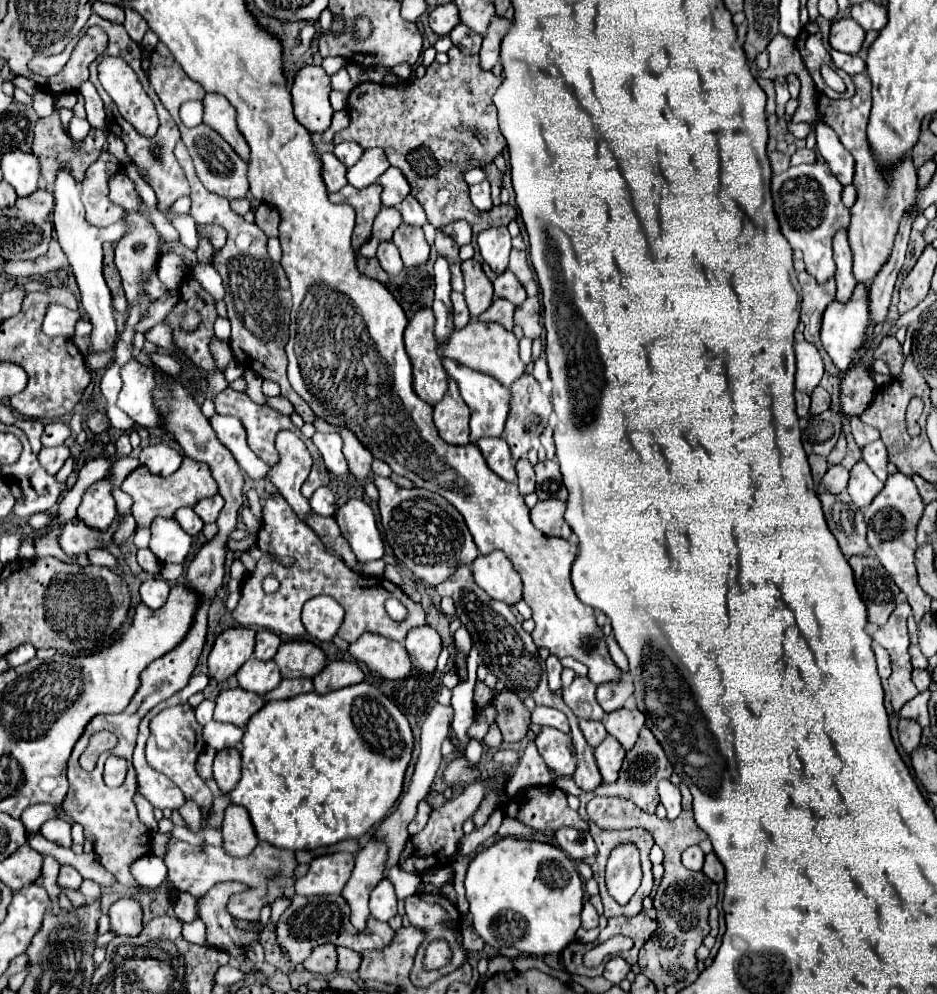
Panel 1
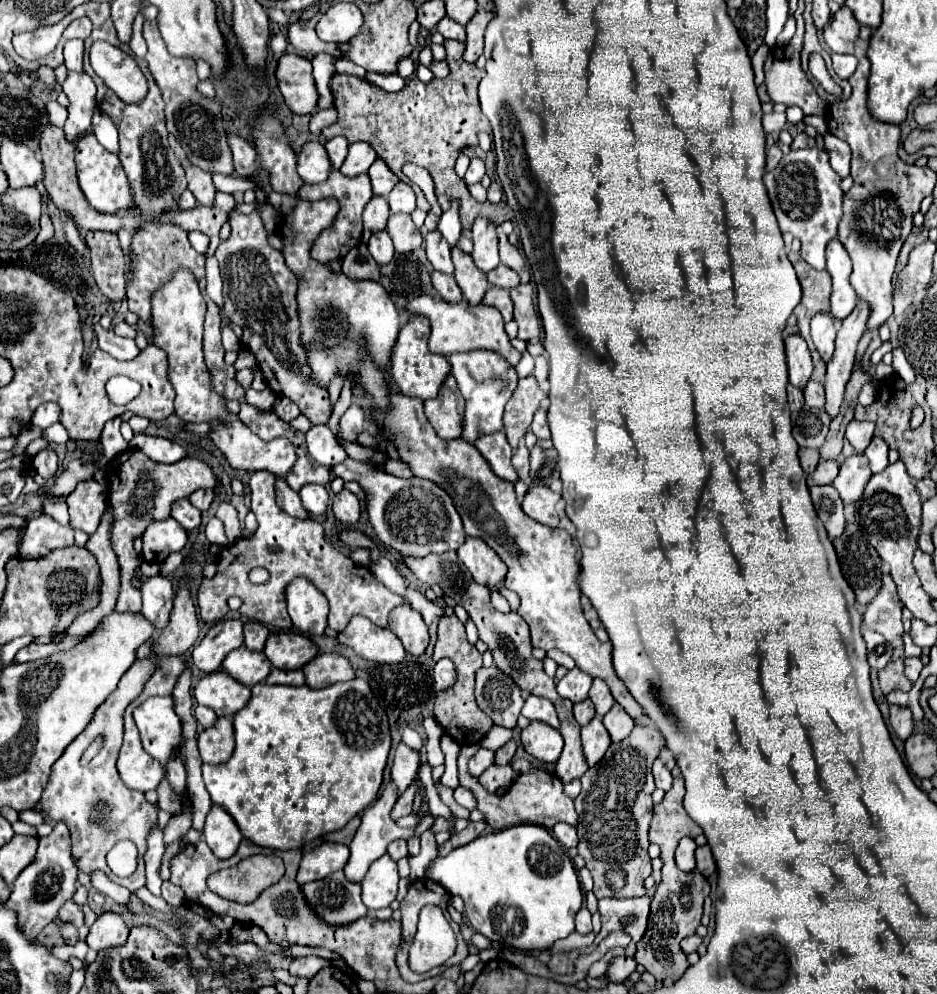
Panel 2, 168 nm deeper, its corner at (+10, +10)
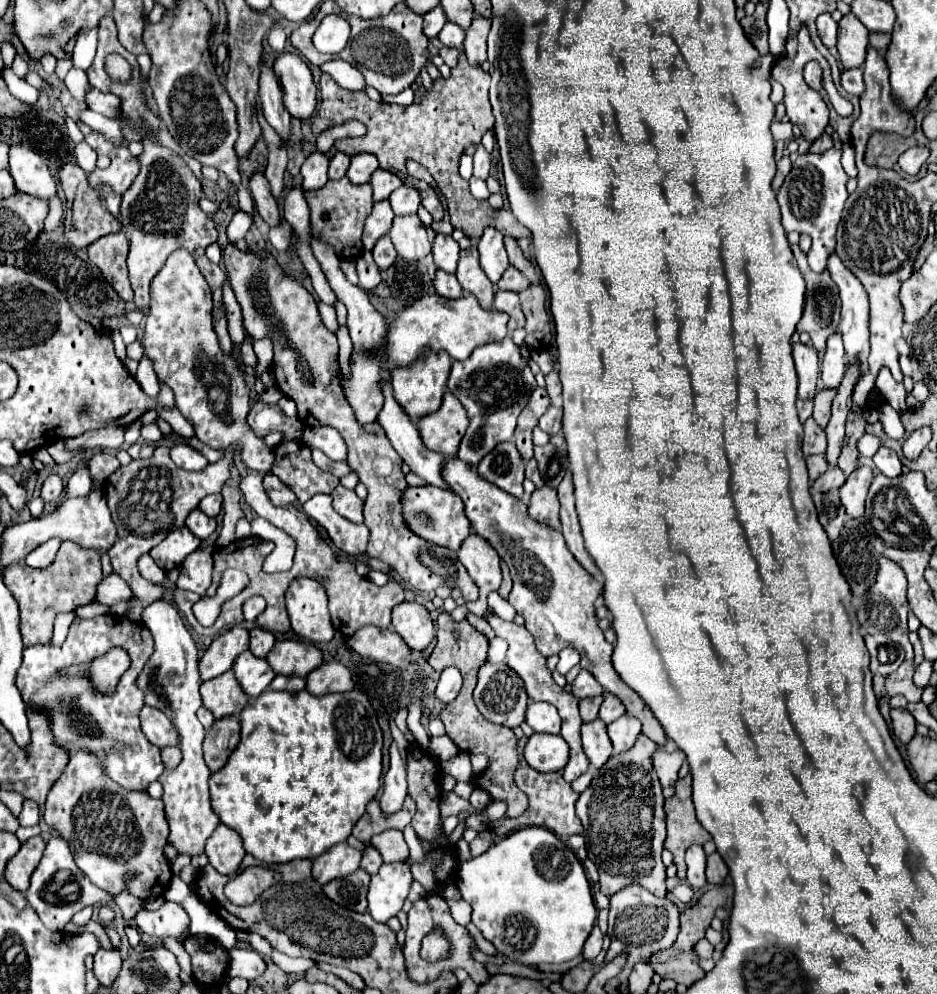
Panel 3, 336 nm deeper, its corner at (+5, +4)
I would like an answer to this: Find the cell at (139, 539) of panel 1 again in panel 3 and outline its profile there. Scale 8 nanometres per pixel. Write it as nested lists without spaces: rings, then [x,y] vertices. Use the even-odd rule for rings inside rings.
[[[145,554],[145,556],[139,558],[139,572],[141,572],[141,576],[143,576],[145,580],[149,580],[149,582],[153,582],[153,584],[163,584],[163,582],[165,582],[165,570],[161,570],[161,568],[153,562],[153,558],[151,558],[149,554]]]

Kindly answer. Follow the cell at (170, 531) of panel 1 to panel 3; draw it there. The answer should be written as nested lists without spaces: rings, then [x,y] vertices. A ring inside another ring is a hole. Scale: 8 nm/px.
[[[183,526],[183,528],[173,530],[149,554],[153,556],[157,566],[161,566],[163,570],[173,570],[173,568],[181,566],[183,560],[187,558],[187,554],[195,552],[199,548],[199,544],[201,544],[201,540]]]

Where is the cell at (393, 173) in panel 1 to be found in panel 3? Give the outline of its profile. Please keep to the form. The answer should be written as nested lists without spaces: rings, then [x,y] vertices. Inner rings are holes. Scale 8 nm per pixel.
[[[377,168],[371,176],[371,186],[373,186],[373,202],[387,200],[393,190],[397,190],[403,182],[393,174],[383,168]]]

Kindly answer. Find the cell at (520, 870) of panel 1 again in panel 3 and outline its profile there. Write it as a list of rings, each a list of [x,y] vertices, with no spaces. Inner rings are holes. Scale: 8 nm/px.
[[[523,828],[491,846],[485,854],[459,864],[457,888],[461,898],[473,906],[473,924],[481,934],[495,944],[497,952],[513,962],[525,966],[537,966],[545,962],[569,962],[583,950],[585,938],[589,938],[597,908],[593,904],[591,886],[585,876],[583,864],[577,860],[573,850],[559,840],[551,830],[545,828]]]

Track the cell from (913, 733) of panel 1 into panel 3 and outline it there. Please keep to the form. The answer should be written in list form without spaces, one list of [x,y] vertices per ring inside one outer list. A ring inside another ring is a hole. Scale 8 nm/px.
[[[891,710],[891,720],[893,720],[893,734],[907,744],[915,736],[915,718],[907,710]]]

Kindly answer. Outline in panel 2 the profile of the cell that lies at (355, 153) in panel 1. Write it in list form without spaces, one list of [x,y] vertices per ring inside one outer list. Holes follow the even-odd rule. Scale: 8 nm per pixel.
[[[336,136],[336,138],[326,142],[326,150],[328,150],[332,166],[340,168],[344,158],[346,158],[346,154],[348,154],[348,140],[344,140],[344,136]]]

